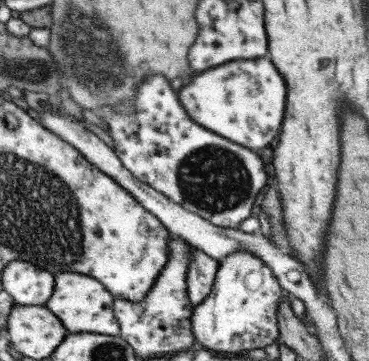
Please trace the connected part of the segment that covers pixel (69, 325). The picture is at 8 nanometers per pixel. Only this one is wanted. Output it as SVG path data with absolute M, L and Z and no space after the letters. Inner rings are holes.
M60 273L54 277L52 297L44 303L64 325L68 333L97 333L102 336L118 336L119 326L113 315L113 297L104 286L92 277L78 273Z

